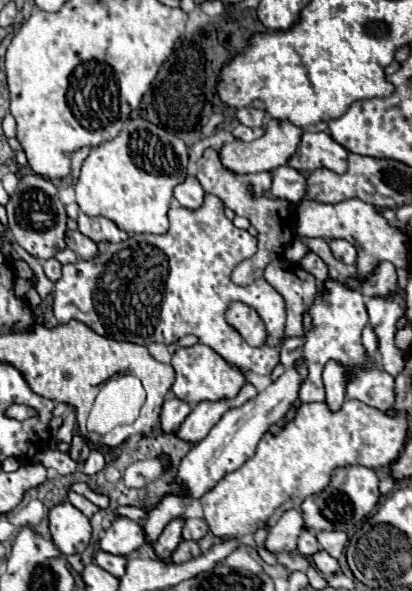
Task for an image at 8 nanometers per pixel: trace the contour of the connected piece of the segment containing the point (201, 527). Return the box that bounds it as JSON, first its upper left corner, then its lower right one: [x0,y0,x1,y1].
[183,518,207,540]

